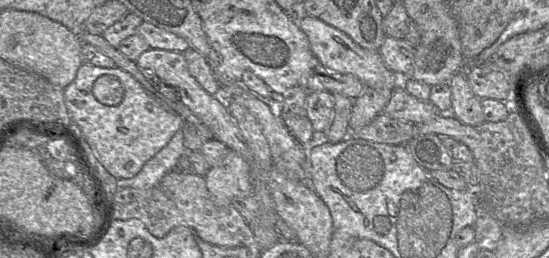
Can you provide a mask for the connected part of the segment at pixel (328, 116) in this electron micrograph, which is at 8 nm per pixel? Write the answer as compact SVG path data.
M312 89L307 95L305 107L313 130L326 133L333 120L333 94L322 89Z

